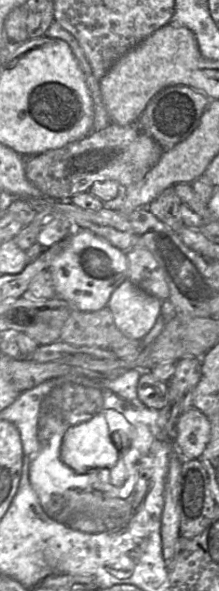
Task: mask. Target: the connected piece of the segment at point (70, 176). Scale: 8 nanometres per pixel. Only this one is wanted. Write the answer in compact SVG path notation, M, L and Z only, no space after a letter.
M110 124L75 143L32 157L25 163L25 174L43 196L70 200L78 193L89 191L96 182L106 180L114 180L123 190L127 189L141 181L159 162L162 150L165 149L136 125Z

